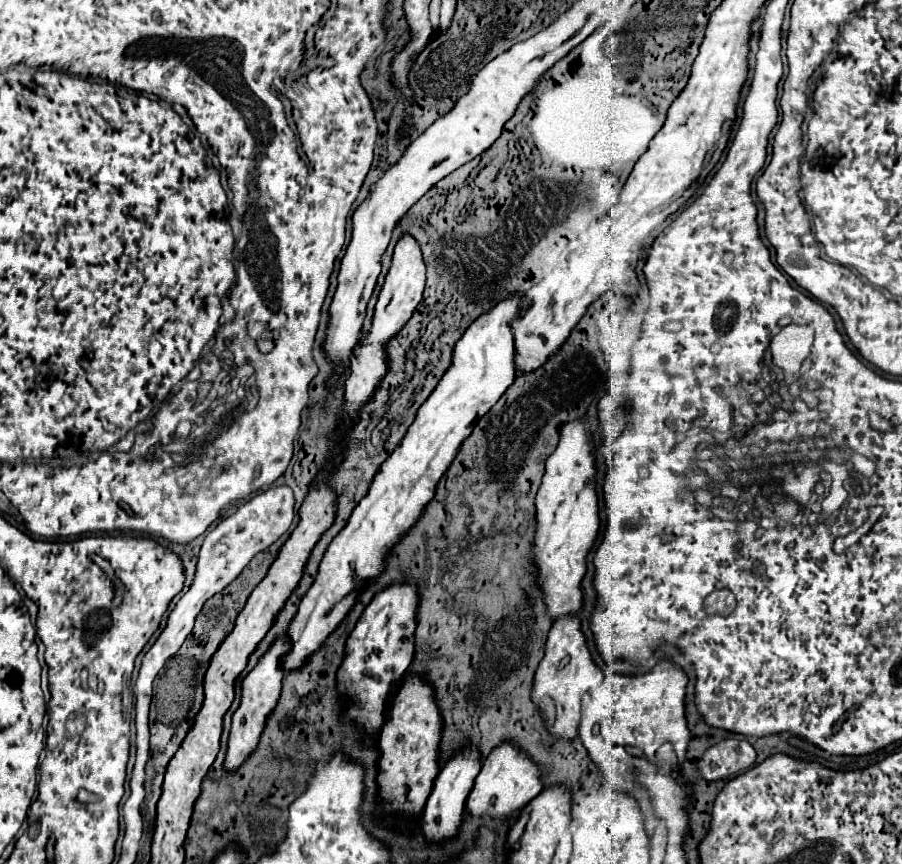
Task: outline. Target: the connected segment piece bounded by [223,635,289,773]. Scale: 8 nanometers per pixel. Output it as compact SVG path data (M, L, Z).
M283 635L271 645L271 649L259 659L257 667L243 681L243 689L241 689L243 697L241 697L239 709L233 715L233 725L231 725L231 735L229 735L229 749L227 749L227 757L225 757L225 763L223 763L223 769L229 771L229 773L235 773L259 745L265 723L267 723L267 719L269 719L271 711L275 709L275 705L279 701L279 695L281 695L281 681L283 681L285 673L279 669L279 661L281 661L281 655L287 649L289 649L289 641Z

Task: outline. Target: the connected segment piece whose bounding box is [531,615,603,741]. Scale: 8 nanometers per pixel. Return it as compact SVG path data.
M577 615L565 617L555 621L555 625L549 631L547 643L545 643L545 657L537 667L535 679L533 679L533 703L537 705L541 697L549 695L557 703L557 717L553 725L553 733L557 739L575 739L577 727L581 719L581 697L595 689L603 681L603 671L593 663L591 653L587 649L585 637L579 631L579 619Z

